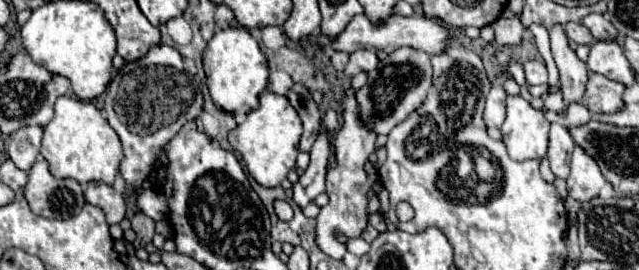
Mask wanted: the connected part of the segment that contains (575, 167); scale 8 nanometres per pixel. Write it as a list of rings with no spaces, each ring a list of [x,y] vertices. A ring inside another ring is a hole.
[[[576,146],[572,154],[572,174],[568,176],[568,194],[580,202],[588,202],[598,196],[604,182],[606,178],[602,176],[598,162]]]

